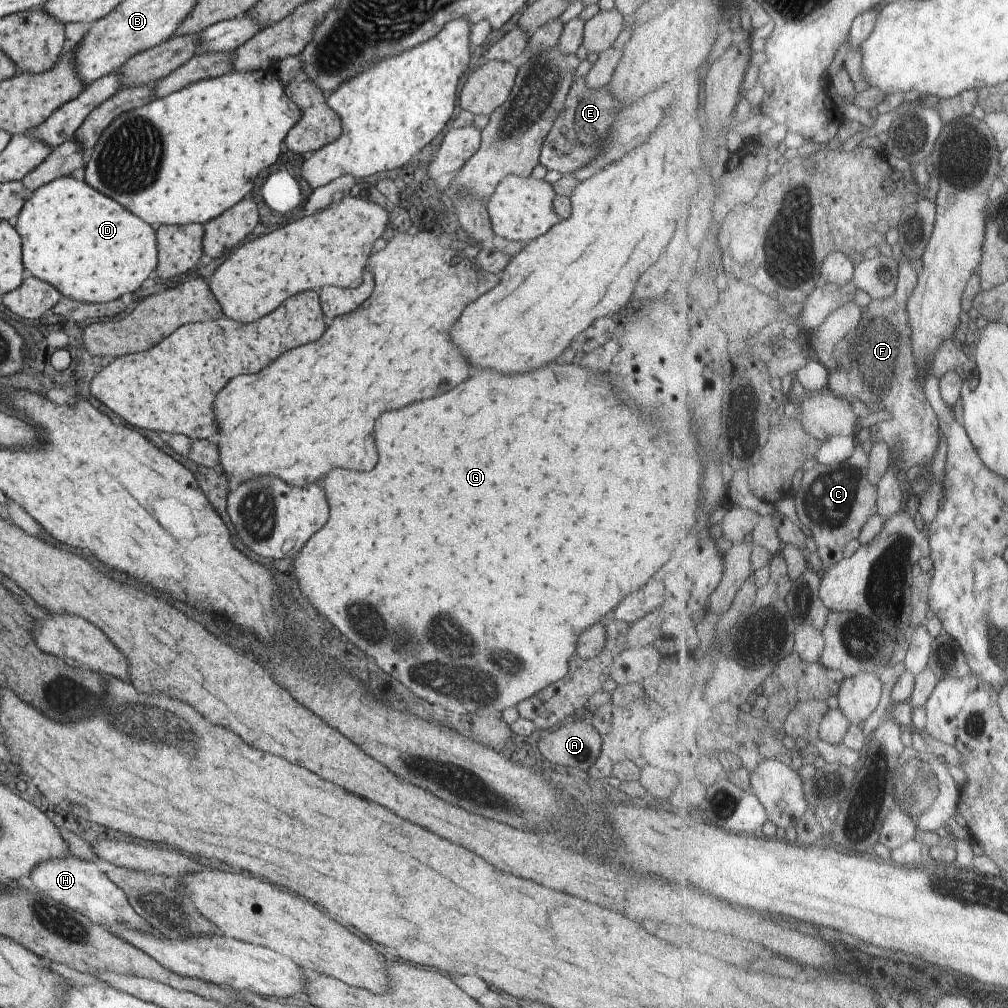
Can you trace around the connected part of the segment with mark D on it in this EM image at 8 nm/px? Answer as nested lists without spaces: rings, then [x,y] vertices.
[[[67,175],[66,177],[57,177],[51,182],[42,184],[39,188],[32,191],[32,195],[23,202],[21,210],[17,213],[17,221],[15,222],[15,232],[21,239],[22,253],[21,262],[23,268],[28,273],[31,273],[35,278],[45,282],[49,286],[52,286],[63,297],[73,299],[77,304],[82,303],[106,303],[115,299],[119,299],[121,294],[125,292],[133,292],[139,288],[139,285],[149,274],[151,270],[155,270],[157,264],[157,247],[155,228],[152,228],[150,224],[142,221],[140,218],[129,214],[128,210],[121,208],[120,204],[117,204],[111,198],[107,198],[104,194],[101,194],[98,190],[90,187],[85,181],[77,181]]]

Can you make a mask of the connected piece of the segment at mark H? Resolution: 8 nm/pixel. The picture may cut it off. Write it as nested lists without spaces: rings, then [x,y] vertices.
[[[71,855],[65,859],[49,859],[38,864],[28,877],[37,891],[44,892],[55,902],[67,906],[91,922],[105,926],[109,932],[111,932],[111,928],[122,923],[130,929],[138,930],[152,937],[160,936],[160,933],[131,908],[123,890],[115,886],[105,873],[99,871],[93,861],[80,861]]]

